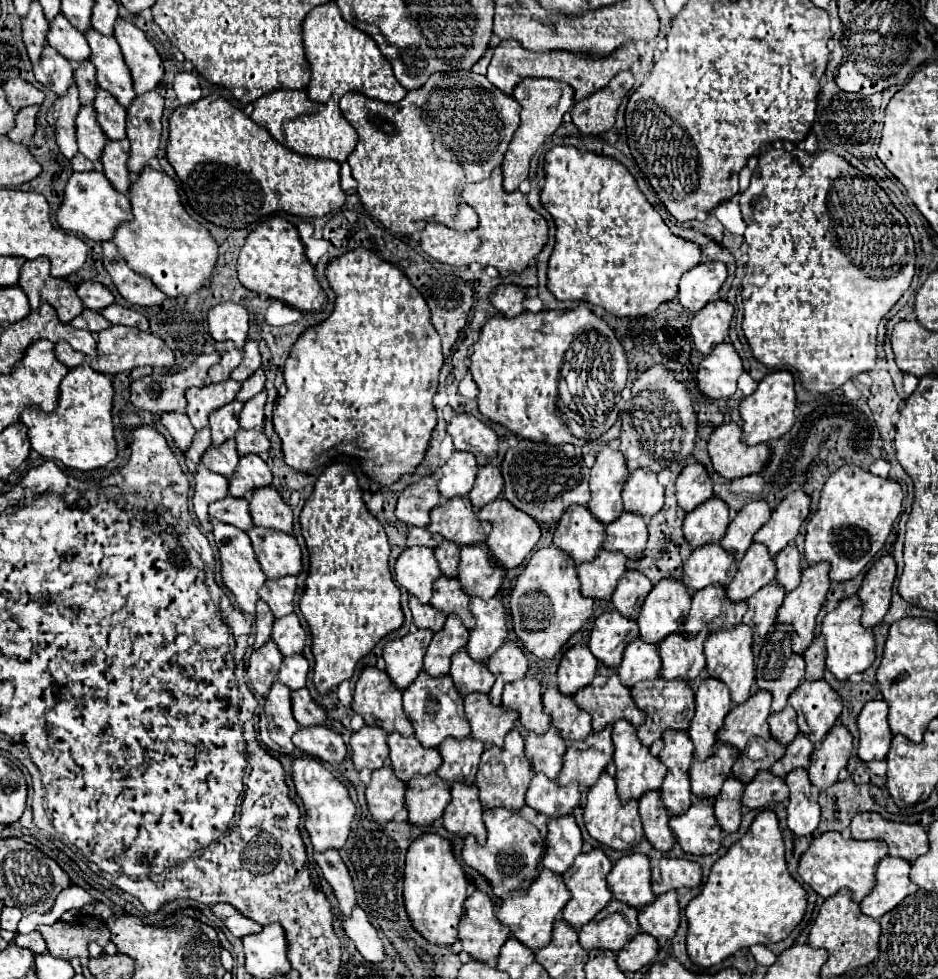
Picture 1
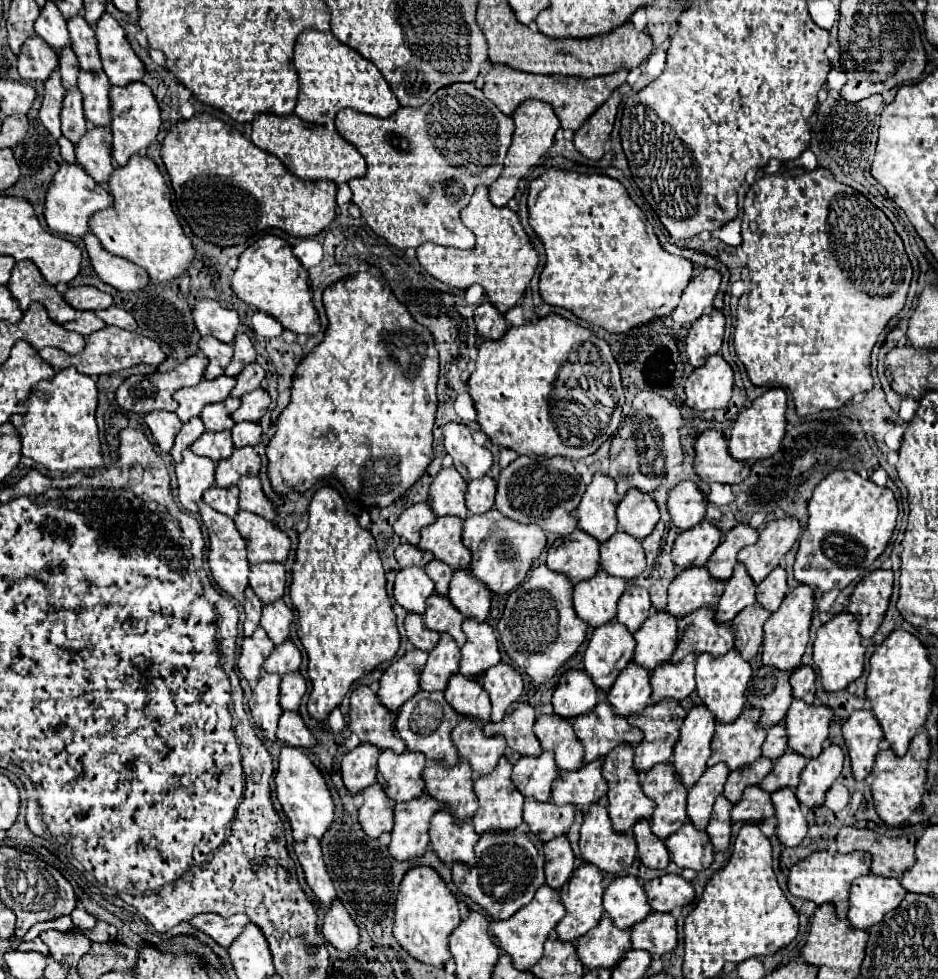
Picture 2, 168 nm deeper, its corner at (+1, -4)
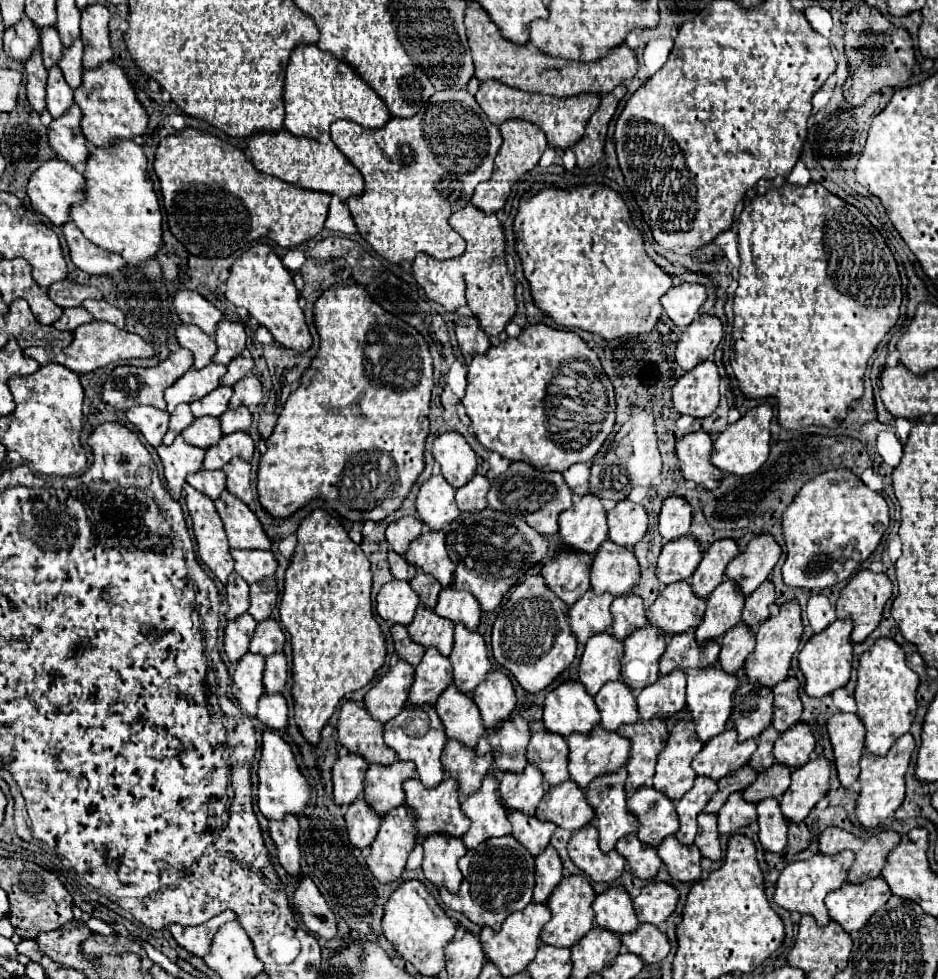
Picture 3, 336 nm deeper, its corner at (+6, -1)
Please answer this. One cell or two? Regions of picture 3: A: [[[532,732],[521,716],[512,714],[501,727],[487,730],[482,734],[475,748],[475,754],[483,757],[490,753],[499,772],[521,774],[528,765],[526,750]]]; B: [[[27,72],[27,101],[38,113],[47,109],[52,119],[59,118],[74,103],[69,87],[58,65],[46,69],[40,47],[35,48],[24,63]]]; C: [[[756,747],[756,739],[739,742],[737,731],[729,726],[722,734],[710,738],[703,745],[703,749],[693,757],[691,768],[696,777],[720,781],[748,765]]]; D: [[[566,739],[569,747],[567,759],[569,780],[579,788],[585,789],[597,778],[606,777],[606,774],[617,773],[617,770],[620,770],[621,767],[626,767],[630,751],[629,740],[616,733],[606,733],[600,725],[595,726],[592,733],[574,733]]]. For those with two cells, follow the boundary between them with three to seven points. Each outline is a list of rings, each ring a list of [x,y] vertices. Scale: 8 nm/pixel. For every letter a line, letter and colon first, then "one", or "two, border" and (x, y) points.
A: one
B: two, border (48, 69), (45, 75), (44, 99), (46, 108)
C: one
D: one

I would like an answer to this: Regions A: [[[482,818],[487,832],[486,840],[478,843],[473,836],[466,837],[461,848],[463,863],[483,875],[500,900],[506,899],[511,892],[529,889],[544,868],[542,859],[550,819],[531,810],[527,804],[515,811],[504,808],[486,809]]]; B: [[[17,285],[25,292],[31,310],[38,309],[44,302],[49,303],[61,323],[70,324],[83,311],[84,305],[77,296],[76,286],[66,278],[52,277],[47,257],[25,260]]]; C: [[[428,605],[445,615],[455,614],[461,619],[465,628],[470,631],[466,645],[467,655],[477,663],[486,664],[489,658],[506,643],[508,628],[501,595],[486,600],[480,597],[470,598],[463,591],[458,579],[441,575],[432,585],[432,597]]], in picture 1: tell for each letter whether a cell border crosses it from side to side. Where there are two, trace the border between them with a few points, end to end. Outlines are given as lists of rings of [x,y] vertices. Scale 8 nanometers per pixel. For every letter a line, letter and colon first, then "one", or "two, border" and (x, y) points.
A: one
B: one
C: two, border (470, 598), (467, 606), (474, 618), (474, 626), (471, 631)

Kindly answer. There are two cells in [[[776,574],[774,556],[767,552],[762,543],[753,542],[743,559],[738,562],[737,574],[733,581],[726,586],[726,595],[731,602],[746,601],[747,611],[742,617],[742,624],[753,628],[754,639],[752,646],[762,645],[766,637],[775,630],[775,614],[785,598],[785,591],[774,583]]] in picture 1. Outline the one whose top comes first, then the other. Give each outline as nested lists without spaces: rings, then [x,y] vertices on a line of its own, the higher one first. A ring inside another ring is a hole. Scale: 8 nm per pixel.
[[[753,542],[738,562],[733,581],[725,587],[726,595],[731,602],[746,601],[759,589],[774,582],[775,574],[774,556],[762,543]]]
[[[772,582],[746,600],[747,611],[742,617],[742,624],[753,628],[753,647],[760,647],[775,630],[775,614],[779,611],[785,595],[784,589]]]

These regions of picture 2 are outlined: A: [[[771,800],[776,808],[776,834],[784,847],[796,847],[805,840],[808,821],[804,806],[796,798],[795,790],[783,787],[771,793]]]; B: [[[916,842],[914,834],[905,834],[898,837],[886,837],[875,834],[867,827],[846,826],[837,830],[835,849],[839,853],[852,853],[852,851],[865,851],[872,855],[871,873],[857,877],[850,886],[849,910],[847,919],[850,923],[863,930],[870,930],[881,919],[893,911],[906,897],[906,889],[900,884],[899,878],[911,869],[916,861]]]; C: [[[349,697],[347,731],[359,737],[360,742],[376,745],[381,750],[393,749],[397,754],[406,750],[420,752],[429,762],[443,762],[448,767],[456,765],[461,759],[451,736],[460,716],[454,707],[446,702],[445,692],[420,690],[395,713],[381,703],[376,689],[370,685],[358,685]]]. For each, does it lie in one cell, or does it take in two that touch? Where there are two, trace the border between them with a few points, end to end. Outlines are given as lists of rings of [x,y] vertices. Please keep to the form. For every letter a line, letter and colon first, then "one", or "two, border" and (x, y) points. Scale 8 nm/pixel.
A: one
B: two, border (871, 873), (896, 876), (898, 878)
C: two, border (394, 713), (394, 730), (405, 742), (407, 749)

